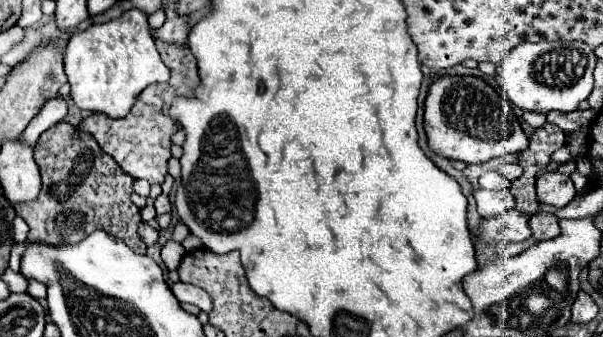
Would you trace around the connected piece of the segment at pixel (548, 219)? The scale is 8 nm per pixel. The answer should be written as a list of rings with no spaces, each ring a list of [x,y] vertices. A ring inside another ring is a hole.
[[[541,210],[541,212],[533,214],[529,220],[529,226],[531,226],[535,240],[551,240],[559,234],[559,220],[551,212]]]

